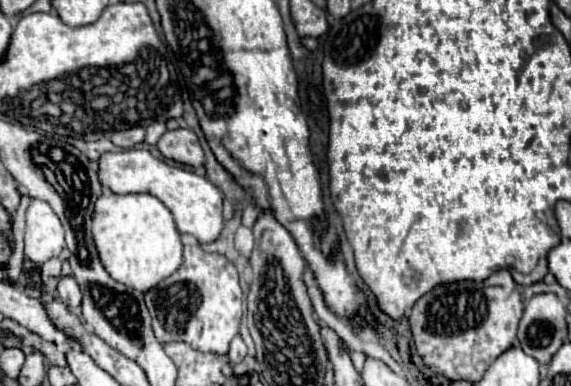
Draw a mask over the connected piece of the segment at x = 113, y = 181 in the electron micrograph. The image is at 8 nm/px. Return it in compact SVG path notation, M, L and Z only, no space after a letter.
M131 148L121 152L105 152L99 158L99 180L115 194L147 192L159 198L173 214L181 234L193 234L199 242L213 242L223 230L223 194L205 176L169 166L151 156L149 150Z

